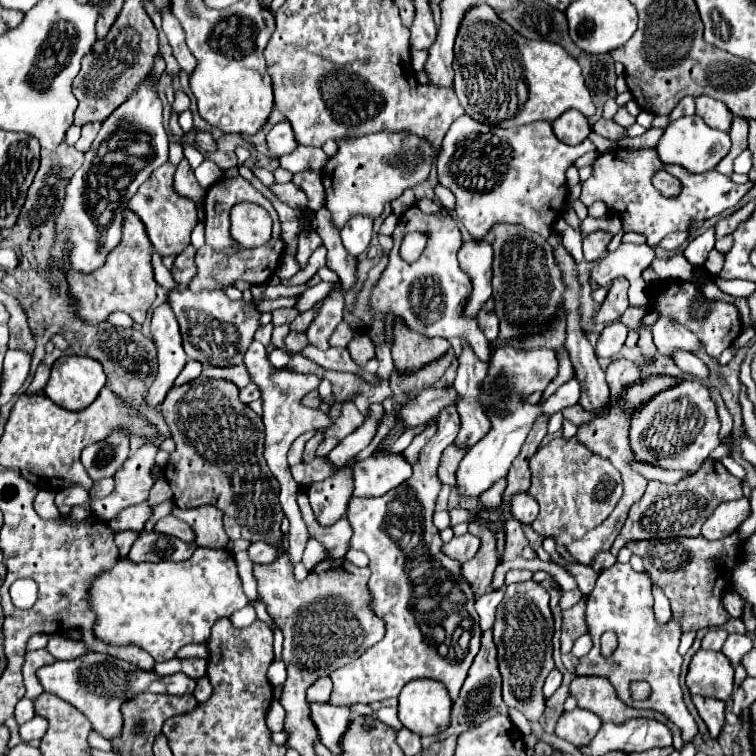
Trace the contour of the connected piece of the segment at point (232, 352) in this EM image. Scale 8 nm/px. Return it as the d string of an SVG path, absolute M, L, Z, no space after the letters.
M176 288L168 294L166 300L172 306L172 312L180 324L180 332L182 332L182 344L184 350L188 354L188 358L198 360L204 366L236 366L242 364L242 356L246 352L246 348L250 346L254 332L258 330L258 320L260 320L260 312L256 312L248 302L238 300L232 302L228 300L224 290L200 290L200 292L192 292L190 288Z

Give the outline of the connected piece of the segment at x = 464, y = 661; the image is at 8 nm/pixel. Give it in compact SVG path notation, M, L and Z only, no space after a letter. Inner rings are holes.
M448 406L442 408L438 414L438 432L430 438L430 442L422 448L418 462L414 464L414 474L400 484L398 488L390 490L384 496L378 498L358 498L352 496L348 502L348 512L346 518L352 526L352 538L350 538L350 548L354 550L362 550L368 554L370 558L371 576L368 582L368 588L374 596L374 612L386 622L388 630L386 636L374 644L372 648L368 648L352 666L342 666L338 670L334 670L330 674L332 682L334 682L334 690L332 690L332 698L330 702L334 706L352 706L356 702L360 704L372 704L376 700L386 700L386 698L396 698L400 694L400 690L414 678L434 678L446 684L452 700L458 698L458 692L466 680L468 668L474 660L474 656L480 650L480 638L482 638L482 630L480 624L476 620L476 610L474 610L474 592L470 590L470 584L464 580L462 572L460 572L460 562L450 560L448 556L442 554L442 540L438 536L438 530L432 524L432 514L434 514L434 502L436 496L440 492L440 480L436 478L436 468L442 456L442 450L452 444L452 440L456 438L460 428L460 418L456 416L456 408ZM428 556L428 574L412 574L418 568L418 562L426 560ZM456 616L456 624L450 622L450 626L444 628L444 622ZM470 618L470 624L466 624L464 620ZM460 624L460 638L464 634L462 642L468 642L468 636L472 636L472 650L466 650L466 646L460 646L460 638L448 638Z

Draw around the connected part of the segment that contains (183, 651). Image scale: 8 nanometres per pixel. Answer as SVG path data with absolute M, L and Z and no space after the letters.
M188 644L181 648L176 656L180 659L185 658L203 658L207 659L208 657L208 648L207 644Z

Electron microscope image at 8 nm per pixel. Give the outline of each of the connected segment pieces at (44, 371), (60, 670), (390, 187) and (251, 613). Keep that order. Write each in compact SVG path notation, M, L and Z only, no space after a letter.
M40 364L38 370L36 370L36 374L34 374L34 380L32 380L30 386L26 388L26 394L28 394L28 396L36 396L36 394L46 386L48 378L50 378L50 368L48 368L46 364Z
M96 652L82 654L80 658L74 658L68 662L54 662L54 664L42 666L38 670L38 680L46 692L52 692L60 696L62 700L70 702L74 708L78 708L92 722L92 728L108 740L120 736L120 730L122 730L120 706L126 700L142 692L184 696L184 694L192 694L196 686L196 680L188 678L184 672L158 676L156 672L142 672L136 666L132 668L132 664L124 660L118 660L106 654L96 654Z
M374 132L362 138L336 140L336 144L338 152L322 168L322 182L326 188L326 208L338 228L354 214L378 218L388 202L428 178L428 166L438 156L438 152L432 152L428 140L420 140L410 132Z
M248 604L246 608L242 608L242 610L238 610L232 618L232 624L236 626L236 628L244 628L244 626L250 626L254 620L256 620L256 610L254 610L254 606L252 604Z

